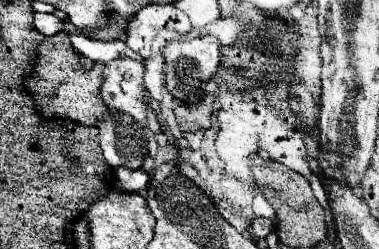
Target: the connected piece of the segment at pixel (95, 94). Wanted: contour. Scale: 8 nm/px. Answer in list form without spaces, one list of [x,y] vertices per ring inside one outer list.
[[[65,19],[63,23],[65,27],[59,33],[55,33],[53,37],[45,37],[43,43],[37,47],[37,65],[29,73],[25,87],[33,93],[41,115],[65,117],[81,125],[95,125],[97,121],[111,115],[109,107],[103,103],[101,97],[105,63],[93,63],[91,71],[85,71],[85,67],[77,63],[77,49],[69,41],[69,33],[79,35],[81,31],[77,31],[73,23],[69,23],[69,19]]]

